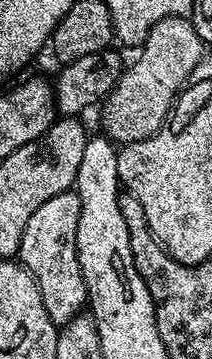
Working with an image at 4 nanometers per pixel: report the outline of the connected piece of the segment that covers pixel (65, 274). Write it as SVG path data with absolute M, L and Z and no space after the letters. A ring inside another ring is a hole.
M69 191L54 195L54 199L46 199L46 203L42 203L42 207L30 215L30 223L26 223L26 231L22 231L18 260L24 268L30 270L38 283L46 315L50 315L58 327L81 316L83 309L80 308L88 305L88 288L82 279L76 250L79 218L80 200L75 191Z

